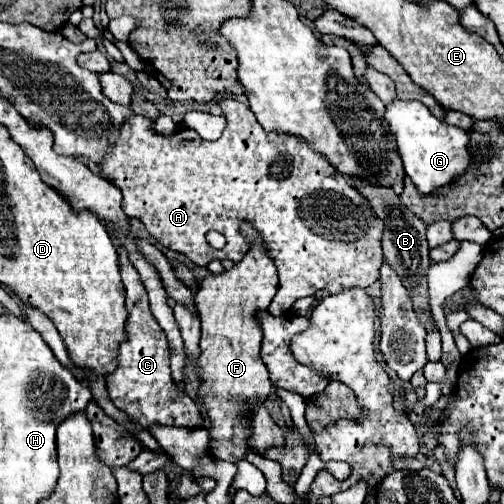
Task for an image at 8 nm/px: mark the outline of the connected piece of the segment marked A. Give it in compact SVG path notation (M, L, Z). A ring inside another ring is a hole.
M224 97L224 99L218 101L218 105L220 105L220 109L222 109L222 113L224 113L224 117L226 117L226 121L228 121L228 125L226 125L222 137L216 139L216 141L204 141L204 139L200 139L198 133L192 131L192 129L178 129L176 133L162 137L162 135L150 131L152 121L148 121L148 117L142 117L142 115L136 115L136 117L132 117L132 119L128 119L128 121L124 123L122 133L120 133L120 137L116 139L114 151L104 159L104 163L98 163L98 167L104 171L104 175L108 177L108 181L120 187L120 191L122 191L122 209L124 209L124 213L126 213L128 217L138 217L138 219L146 225L148 233L150 233L152 237L156 237L164 247L168 247L168 249L172 249L172 251L178 251L178 253L184 253L184 255L186 255L192 263L196 263L196 265L208 265L212 259L230 259L230 261L234 261L234 263L240 261L242 255L244 255L244 235L236 229L236 225L238 225L240 219L252 221L254 227L256 227L258 231L262 231L262 237L264 237L264 243L266 243L266 247L268 247L268 253L270 253L270 257L274 259L274 263L276 263L276 267L278 267L278 275L280 275L278 293L276 293L276 297L272 299L272 303L270 303L270 307L268 307L268 311L270 311L272 315L284 315L284 313L288 313L290 307L294 305L294 301L298 301L300 297L314 295L314 293L320 291L320 289L326 289L326 291L330 291L330 293L338 293L338 291L342 291L342 289L346 289L346 287L368 287L368 285L372 285L372 283L378 279L378 275L380 275L378 269L380 269L380 265L382 265L382 261L384 261L384 257L382 257L382 247L380 247L380 239L382 239L382 229L384 229L384 225L382 225L382 221L372 213L372 207L368 205L368 201L350 185L350 181L348 181L344 175L336 173L336 169L332 169L332 165L328 165L328 159L326 159L322 153L316 153L316 151L308 145L308 141L304 141L304 137L290 137L290 135L286 135L286 133L266 133L266 131L262 129L262 125L256 121L254 113L248 109L248 105L242 103L242 101L238 101L236 97ZM210 229L216 229L216 231L220 231L220 233L226 237L226 247L224 247L224 249L212 249L212 247L208 245L206 233L208 233Z

